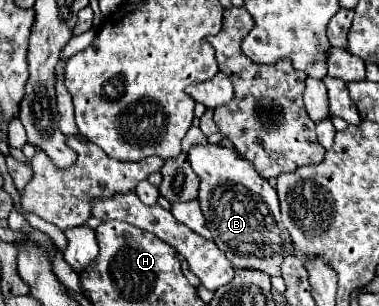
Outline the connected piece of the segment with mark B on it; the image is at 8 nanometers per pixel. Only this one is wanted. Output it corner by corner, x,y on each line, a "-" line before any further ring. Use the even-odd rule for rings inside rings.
220,143
192,145
188,161
200,179
200,209
218,249
224,251
234,267
260,269
268,275
280,275
280,263
292,253
292,241
280,223
276,189
260,177
252,163
240,157
236,149
222,147

